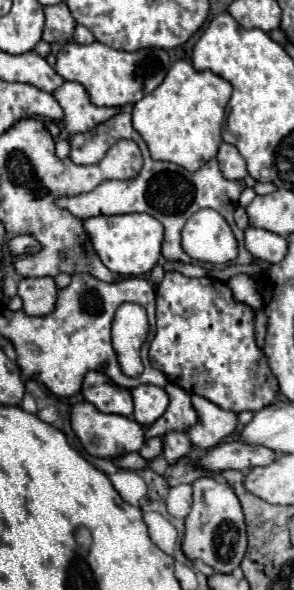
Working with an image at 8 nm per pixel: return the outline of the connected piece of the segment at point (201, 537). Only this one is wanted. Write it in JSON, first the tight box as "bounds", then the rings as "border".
{"bounds":[182,476,246,572],"border":[[[202,476],[194,484],[192,510],[186,516],[186,534],[182,550],[190,560],[204,560],[216,572],[234,572],[246,552],[246,524],[238,496],[228,482],[218,482],[212,476]]]}

